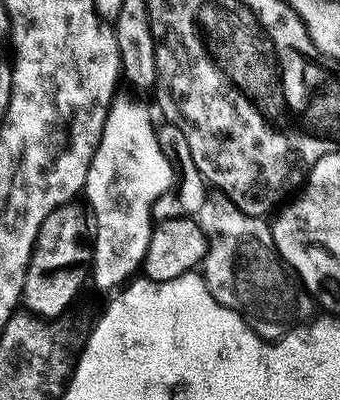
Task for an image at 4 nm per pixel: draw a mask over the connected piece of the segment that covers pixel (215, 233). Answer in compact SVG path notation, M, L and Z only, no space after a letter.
M213 194L203 202L195 219L205 235L203 275L209 293L252 322L253 331L262 340L280 338L314 315L313 297L283 263L273 245L272 227L262 217L247 214L227 197Z

